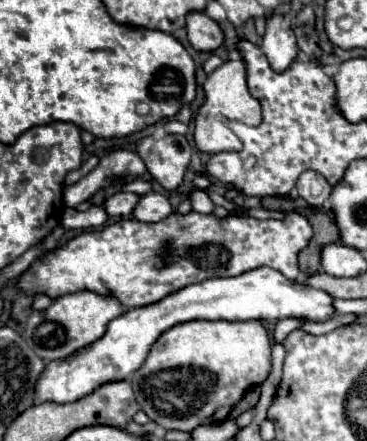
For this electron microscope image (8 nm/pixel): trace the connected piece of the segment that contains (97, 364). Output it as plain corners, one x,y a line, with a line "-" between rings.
257,267
257,269
245,271
237,277
217,277
217,279
193,283
189,287
183,287
181,291
175,291
173,295
167,295
165,299
161,299
157,303
125,311
123,315
109,321
107,331
101,339
93,341
91,345
75,351
73,355
69,355
65,359
49,361
45,371
41,373
41,379
37,381
35,403
45,403
45,401
71,403
71,401
85,397
87,393
91,393
93,389
97,389
99,385
103,385
107,381
127,379
147,359
157,337
177,323
185,323
185,321
193,321
193,319
279,321
285,317
303,317
309,321
325,321
333,315
331,301
333,301
333,297
327,295
325,291
289,281
279,271
275,271
271,267

